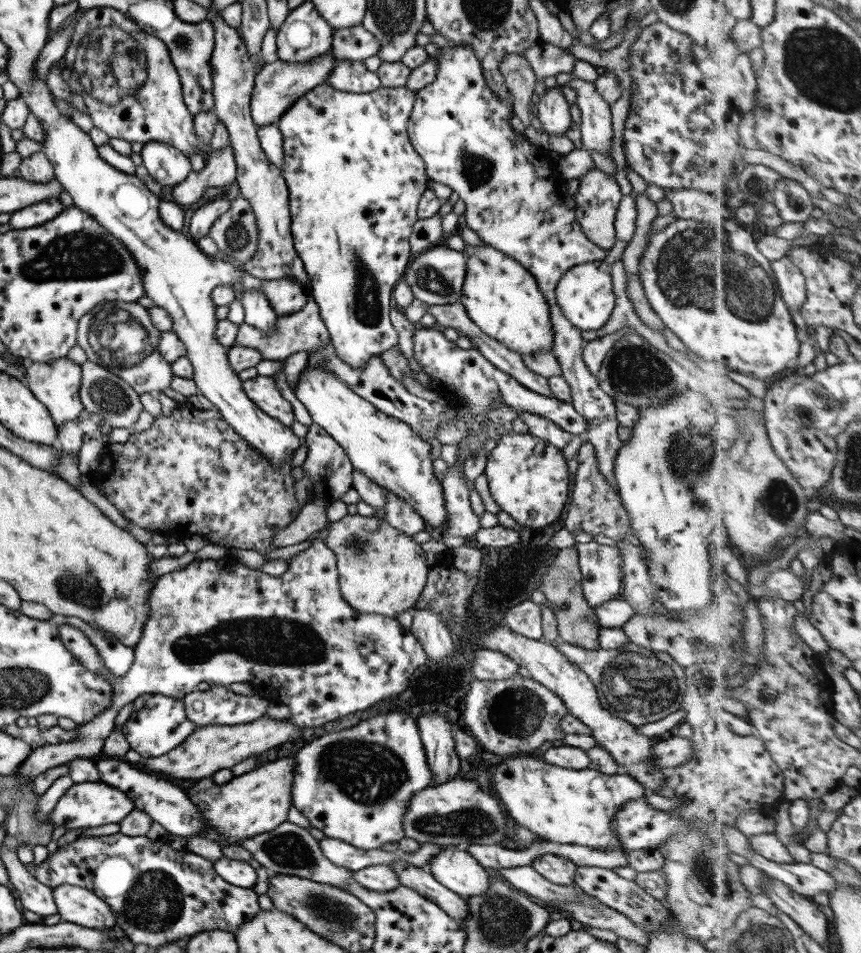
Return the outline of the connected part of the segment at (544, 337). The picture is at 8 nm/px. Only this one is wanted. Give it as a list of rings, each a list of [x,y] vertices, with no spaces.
[[[466,245],[462,251],[467,259],[466,277],[462,285],[462,302],[468,316],[485,334],[502,342],[506,347],[520,353],[542,353],[553,347],[552,320],[550,320],[550,306],[544,294],[538,288],[534,276],[524,269],[514,258],[507,256],[488,245]]]

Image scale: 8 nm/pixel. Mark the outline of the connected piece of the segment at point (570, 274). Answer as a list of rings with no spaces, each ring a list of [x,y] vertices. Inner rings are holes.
[[[604,260],[574,266],[563,275],[563,278],[560,278],[555,293],[562,314],[575,328],[580,331],[602,329],[614,310],[611,266]]]

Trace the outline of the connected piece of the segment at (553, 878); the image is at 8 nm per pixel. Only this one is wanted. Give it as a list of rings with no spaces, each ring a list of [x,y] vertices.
[[[546,853],[534,859],[531,867],[547,881],[558,885],[572,885],[575,882],[576,864],[560,855]]]

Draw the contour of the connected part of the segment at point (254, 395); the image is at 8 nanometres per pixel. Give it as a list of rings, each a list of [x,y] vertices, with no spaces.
[[[255,376],[243,381],[242,388],[262,412],[280,421],[284,426],[290,427],[295,421],[290,402],[282,396],[272,376]]]

